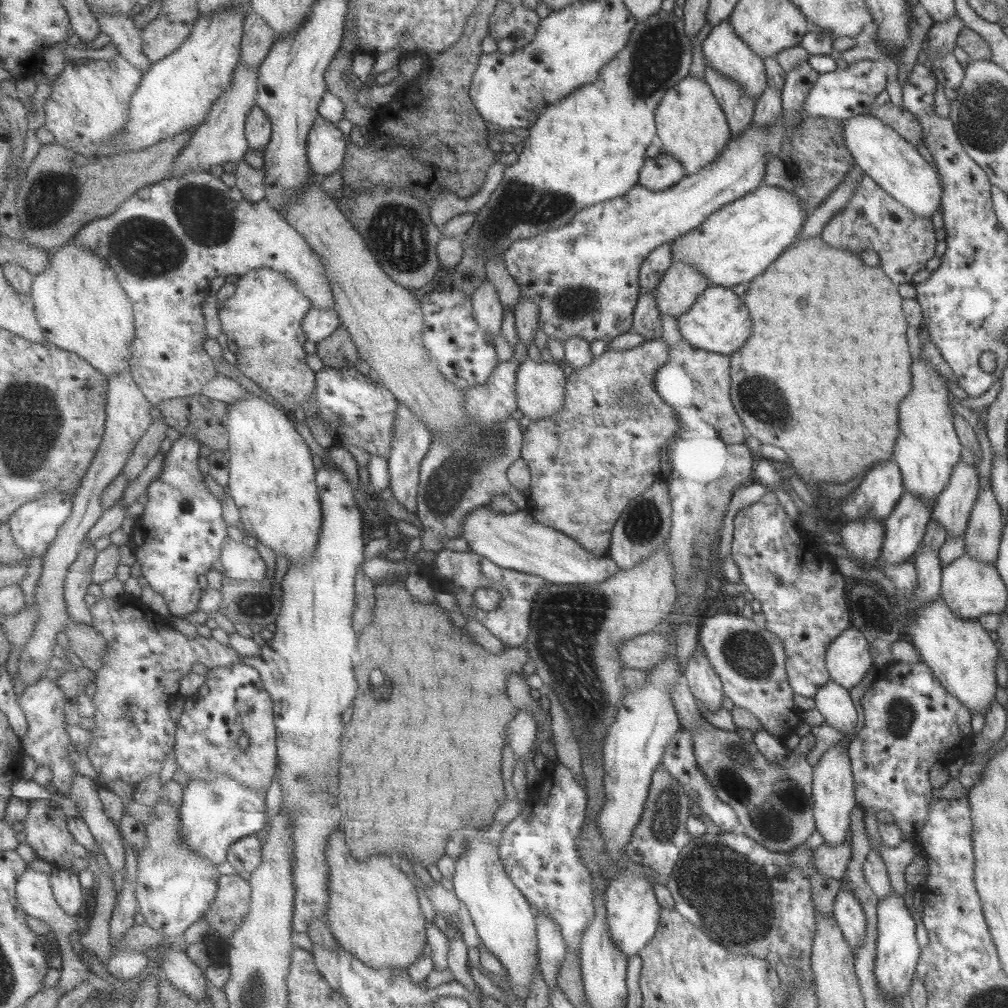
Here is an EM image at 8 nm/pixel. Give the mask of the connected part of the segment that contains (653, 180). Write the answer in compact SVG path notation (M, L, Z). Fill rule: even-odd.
M661 152L654 158L647 158L640 171L638 184L650 191L663 191L678 184L686 176L684 165L676 157Z

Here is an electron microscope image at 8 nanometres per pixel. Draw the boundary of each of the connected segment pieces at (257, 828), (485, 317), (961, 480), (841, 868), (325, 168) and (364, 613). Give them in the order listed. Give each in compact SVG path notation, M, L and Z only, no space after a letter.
M218 776L214 782L191 781L184 789L181 806L183 842L216 866L228 861L231 849L241 840L256 835L268 824L268 796L253 790L232 776Z
M488 280L474 295L475 316L479 318L479 324L487 330L488 339L495 341L502 333L504 326L504 313L506 313L500 292L497 287Z
M958 461L952 469L950 481L938 495L931 518L948 531L948 537L966 534L972 507L978 499L978 469L974 465Z
M848 842L829 846L823 844L818 846L812 856L812 863L818 871L830 876L830 878L842 881L848 868L848 862L852 858L852 846Z
M321 114L310 135L309 157L313 171L327 177L344 168L350 142L338 124L328 122Z
M364 566L360 568L358 574L357 592L358 602L355 612L355 628L359 634L362 634L374 623L378 608L377 586L375 580L366 574Z

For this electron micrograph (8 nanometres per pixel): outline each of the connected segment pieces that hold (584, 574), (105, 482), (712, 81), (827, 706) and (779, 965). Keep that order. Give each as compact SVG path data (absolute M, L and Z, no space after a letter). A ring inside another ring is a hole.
M479 507L466 517L464 531L463 537L470 543L472 551L488 556L503 568L544 576L550 584L600 583L612 578L620 570L611 556L596 556L584 548L580 540L540 522L536 516L532 516L530 509L496 513L490 507Z
M126 370L122 373L116 373L112 377L108 400L108 425L105 440L76 494L72 518L62 527L59 538L56 539L56 542L44 556L46 571L42 580L40 580L38 592L36 592L36 602L40 605L42 616L36 624L36 634L32 636L32 640L26 642L26 648L24 648L19 660L19 678L24 679L28 686L38 683L40 679L44 678L44 673L52 669L52 659L56 657L54 646L58 643L58 634L68 632L72 624L76 623L76 620L70 616L68 602L66 602L67 578L75 564L74 562L79 558L90 530L100 522L100 518L107 511L104 502L102 502L104 492L108 490L108 486L112 486L112 482L122 472L125 472L125 468L128 466L139 442L155 424L154 415L156 415L157 408L134 378L133 370L132 372Z
M710 65L705 66L704 74L705 82L726 115L730 138L744 133L752 124L757 100L752 95L746 95L742 87Z
M830 679L818 689L814 702L826 724L844 732L846 738L852 739L856 736L858 710L850 697L849 689Z
M709 831L694 837L676 861L668 876L667 888L674 898L675 910L704 931L712 940L737 955L754 955L766 959L776 969L782 985L794 993L796 983L808 985L813 980L811 956L816 936L816 912L812 901L812 884L802 870L794 868L788 854L768 851L744 834Z

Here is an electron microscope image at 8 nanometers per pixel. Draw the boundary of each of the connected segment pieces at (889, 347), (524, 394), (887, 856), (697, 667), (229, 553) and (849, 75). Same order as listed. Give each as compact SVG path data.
M821 235L796 240L794 247L788 247L762 274L751 281L750 285L750 288L743 292L742 298L753 323L752 335L736 353L729 357L731 400L737 416L747 429L748 436L758 438L761 444L772 444L782 448L788 454L788 471L796 471L805 482L813 478L818 482L822 480L832 484L845 484L853 478L863 477L876 462L893 458L894 442L898 440L898 404L912 388L910 380L912 358L908 352L906 316L902 312L902 296L898 294L898 286L892 283L880 265L866 265L860 254L834 248L826 244Z
M528 358L518 370L518 403L531 420L558 416L567 403L569 377L564 364Z
M904 839L896 847L888 847L882 843L877 846L877 850L887 866L892 892L906 896L910 885L906 882L904 870L916 858L914 840Z
M702 648L696 649L694 657L688 661L684 677L690 685L690 691L696 695L695 702L699 700L711 711L718 711L722 707L724 693L720 675Z
M228 537L224 545L222 562L225 572L224 577L234 580L267 580L268 564L258 552L257 547L249 546L244 540L238 541Z
M870 59L860 60L851 63L844 69L837 68L832 72L825 72L818 75L818 81L810 87L806 101L800 109L802 121L810 116L820 116L820 118L836 118L836 120L848 120L862 112L869 110L874 104L876 96L884 92L887 83L887 76L882 70L876 67L874 61Z

